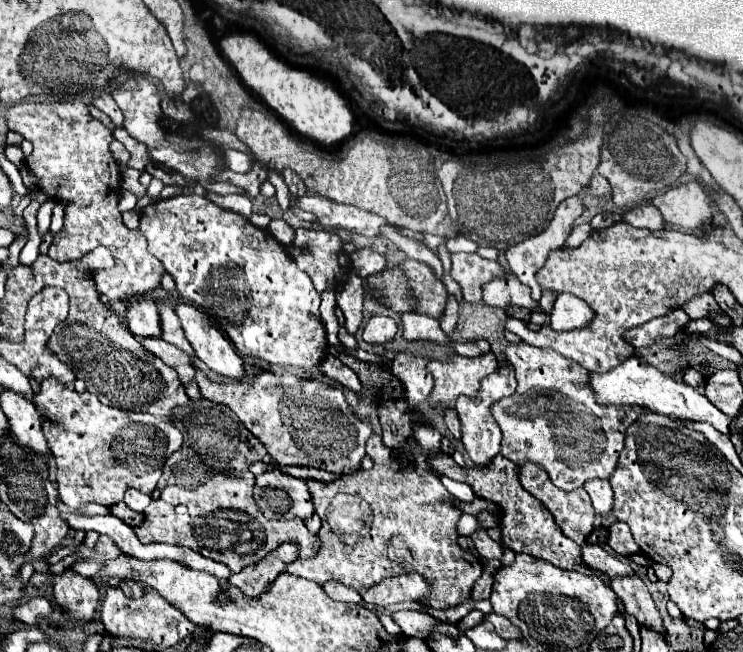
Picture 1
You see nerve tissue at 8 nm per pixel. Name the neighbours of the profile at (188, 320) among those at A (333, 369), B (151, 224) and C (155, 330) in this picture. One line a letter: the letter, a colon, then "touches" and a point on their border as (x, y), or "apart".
A: apart
B: touches (217, 327)
C: apart

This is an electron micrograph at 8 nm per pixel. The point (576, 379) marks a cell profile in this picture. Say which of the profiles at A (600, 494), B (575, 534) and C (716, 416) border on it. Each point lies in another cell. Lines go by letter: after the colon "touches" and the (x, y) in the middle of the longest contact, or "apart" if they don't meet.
A: touches (594, 479)
B: touches (551, 480)
C: touches (611, 404)

